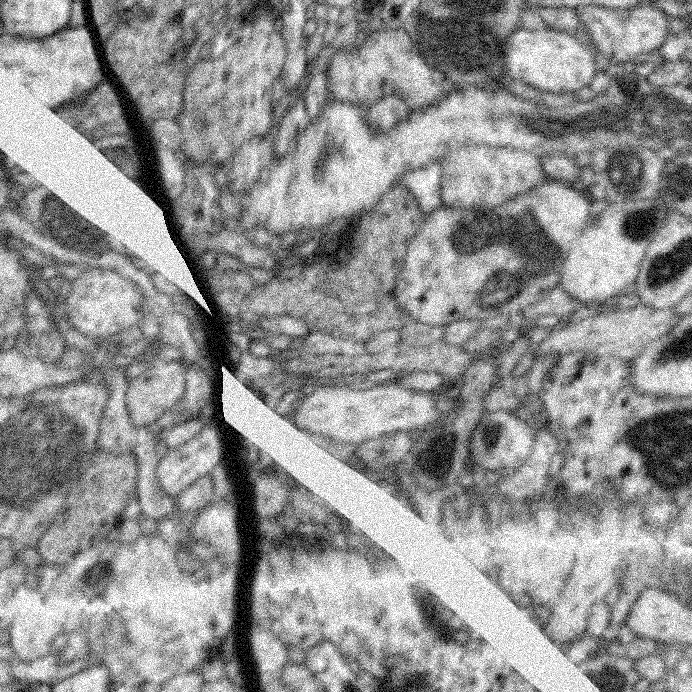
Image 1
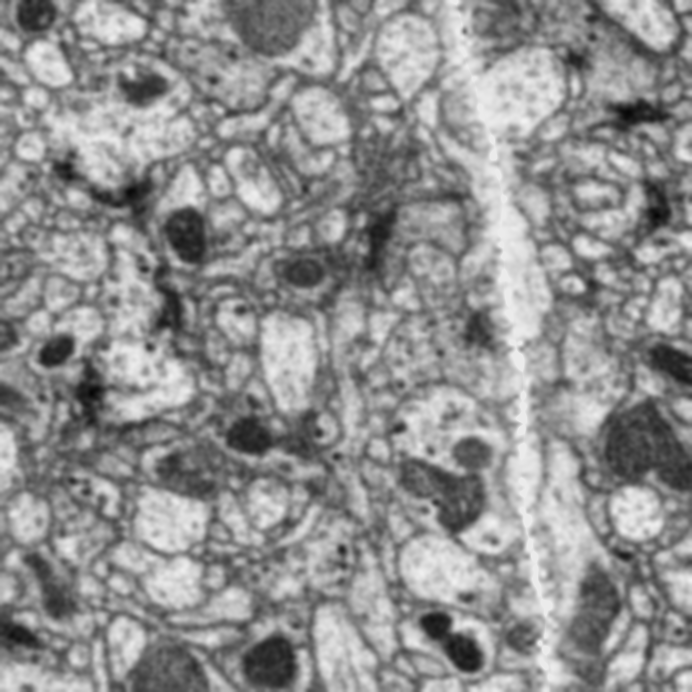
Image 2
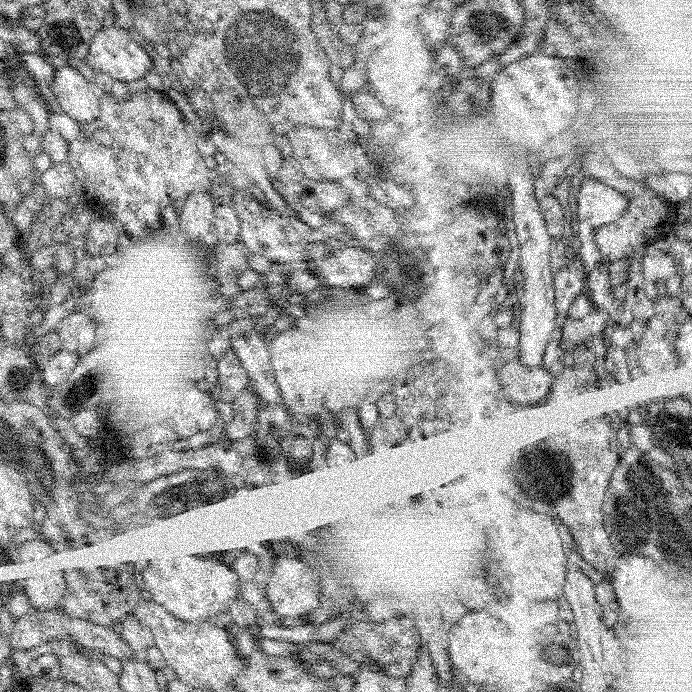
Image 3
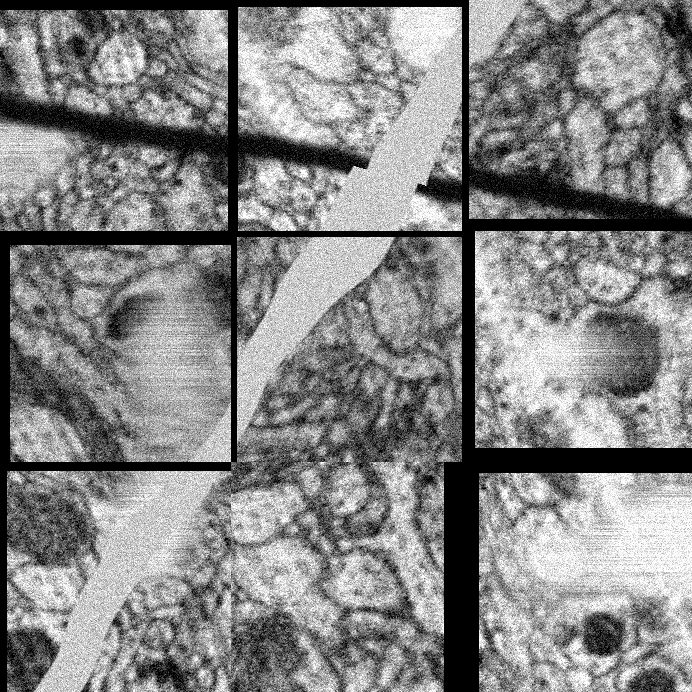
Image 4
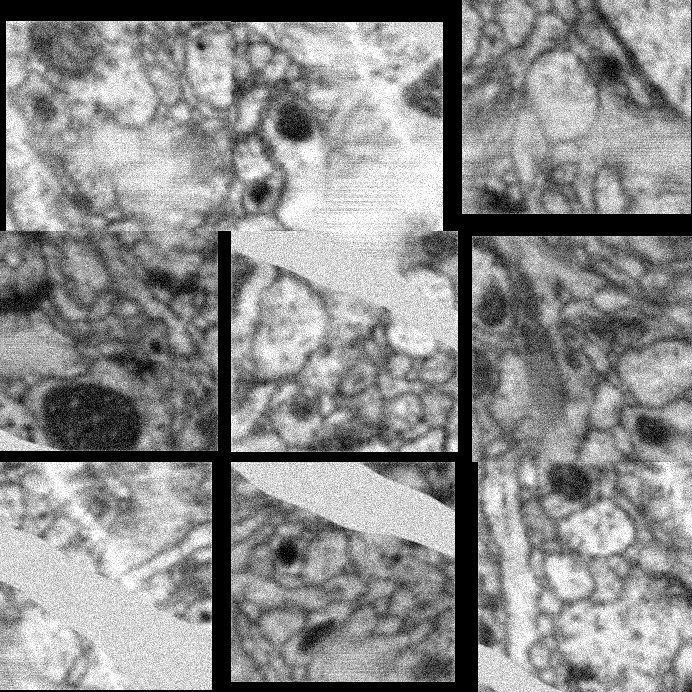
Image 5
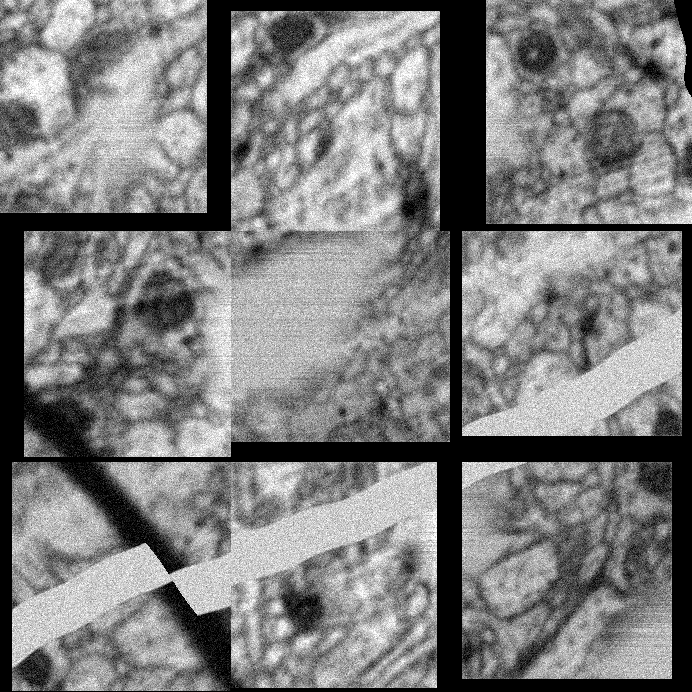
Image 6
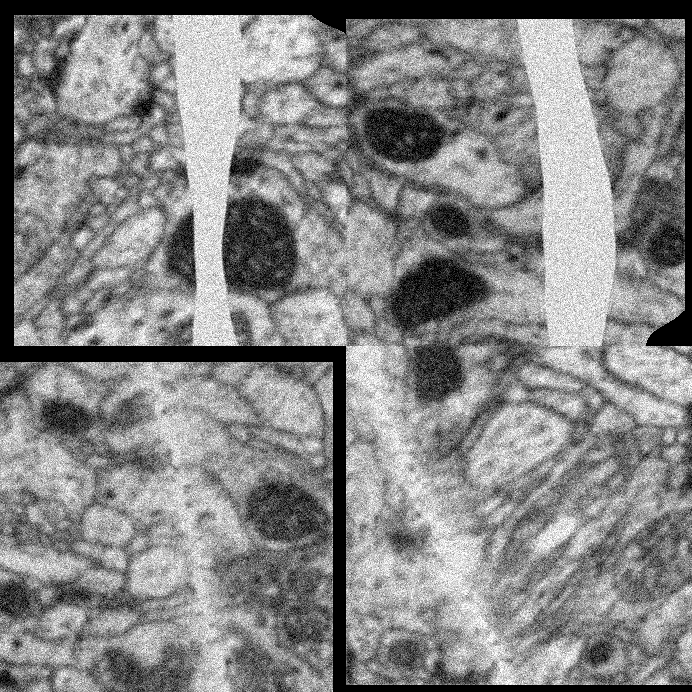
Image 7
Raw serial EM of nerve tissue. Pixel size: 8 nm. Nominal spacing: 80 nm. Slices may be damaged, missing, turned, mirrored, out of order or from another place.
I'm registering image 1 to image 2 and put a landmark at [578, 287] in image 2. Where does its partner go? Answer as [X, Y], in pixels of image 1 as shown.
[318, 82]

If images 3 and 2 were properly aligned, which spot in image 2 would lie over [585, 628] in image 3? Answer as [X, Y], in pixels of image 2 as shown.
[568, 546]

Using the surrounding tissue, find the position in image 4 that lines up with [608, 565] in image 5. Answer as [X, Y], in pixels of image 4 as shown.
[124, 95]

